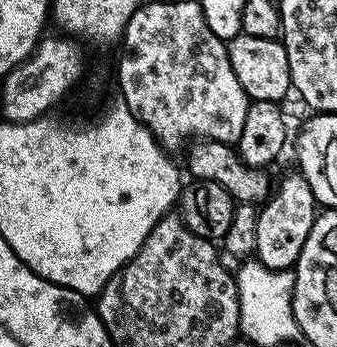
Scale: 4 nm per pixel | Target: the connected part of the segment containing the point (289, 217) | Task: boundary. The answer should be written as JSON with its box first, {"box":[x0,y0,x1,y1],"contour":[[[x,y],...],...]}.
{"box":[255,173,317,271],"contour":[[[299,173],[286,176],[277,187],[275,184],[266,202],[259,208],[255,258],[266,269],[286,271],[295,268],[302,253],[302,245],[306,245],[306,237],[310,237],[310,229],[317,214],[316,198],[304,176]]]}

